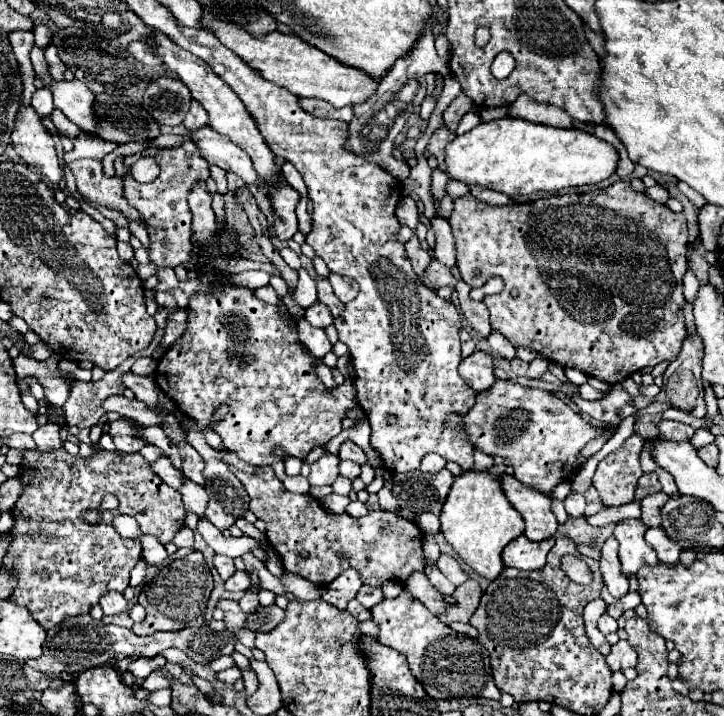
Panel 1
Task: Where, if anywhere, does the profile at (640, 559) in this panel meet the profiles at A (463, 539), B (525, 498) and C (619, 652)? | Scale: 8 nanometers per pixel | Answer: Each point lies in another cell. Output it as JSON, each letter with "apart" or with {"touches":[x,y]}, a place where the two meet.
{"A":"apart","B":"apart","C":"apart"}

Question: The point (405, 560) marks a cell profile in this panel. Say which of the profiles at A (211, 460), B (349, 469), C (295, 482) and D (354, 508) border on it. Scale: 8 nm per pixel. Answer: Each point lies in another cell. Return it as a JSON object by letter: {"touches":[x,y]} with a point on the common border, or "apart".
{"A":{"touches":[236,477]},"B":"apart","C":{"touches":[291,491]},"D":{"touches":[356,517]}}

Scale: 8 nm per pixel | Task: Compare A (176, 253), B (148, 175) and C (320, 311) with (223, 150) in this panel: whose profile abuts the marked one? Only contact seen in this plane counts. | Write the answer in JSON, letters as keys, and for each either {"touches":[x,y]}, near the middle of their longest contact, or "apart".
{"A":{"touches":[199,153]},"B":"apart","C":"apart"}

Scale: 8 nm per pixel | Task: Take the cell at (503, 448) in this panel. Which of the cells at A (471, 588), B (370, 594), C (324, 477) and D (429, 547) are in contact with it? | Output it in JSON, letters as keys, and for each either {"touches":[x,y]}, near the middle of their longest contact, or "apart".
{"A":"apart","B":"apart","C":"apart","D":"apart"}

